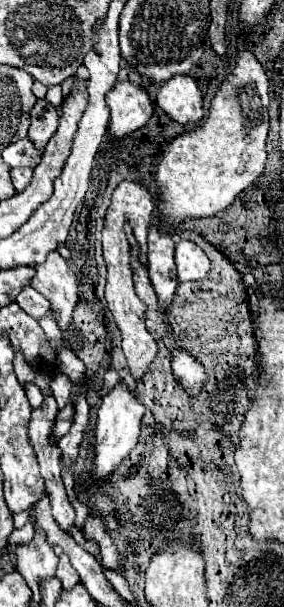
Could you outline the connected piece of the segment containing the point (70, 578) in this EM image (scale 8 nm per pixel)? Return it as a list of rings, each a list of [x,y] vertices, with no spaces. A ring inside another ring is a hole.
[[[61,553],[59,557],[59,567],[57,567],[57,579],[61,581],[63,589],[73,589],[73,585],[79,583],[79,577],[77,577],[77,571],[71,567],[69,563],[69,557],[65,553]]]

